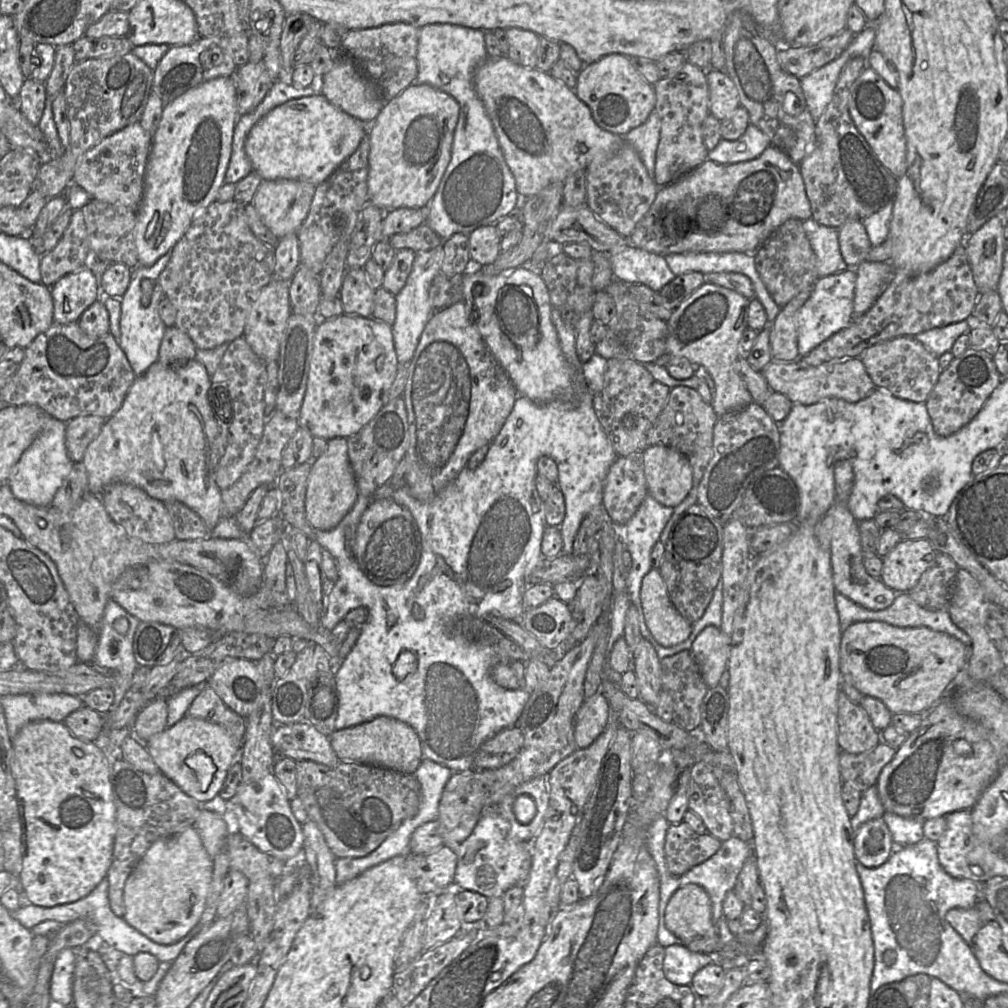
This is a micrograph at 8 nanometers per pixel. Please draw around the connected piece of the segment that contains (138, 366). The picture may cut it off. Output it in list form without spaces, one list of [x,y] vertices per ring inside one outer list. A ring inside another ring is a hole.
[[[167,252],[151,266],[138,265],[132,270],[129,286],[121,298],[120,339],[118,344],[136,376],[143,374],[158,361],[160,344],[166,325],[159,316],[159,303],[164,297],[159,282],[160,275],[170,259]]]

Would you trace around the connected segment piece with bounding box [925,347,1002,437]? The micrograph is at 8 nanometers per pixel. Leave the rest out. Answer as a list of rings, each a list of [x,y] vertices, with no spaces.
[[[969,347],[941,370],[937,383],[925,404],[935,433],[948,437],[968,424],[980,411],[1001,382],[996,365],[986,352]]]

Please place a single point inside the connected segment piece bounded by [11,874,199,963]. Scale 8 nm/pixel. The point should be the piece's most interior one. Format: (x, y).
(114, 932)

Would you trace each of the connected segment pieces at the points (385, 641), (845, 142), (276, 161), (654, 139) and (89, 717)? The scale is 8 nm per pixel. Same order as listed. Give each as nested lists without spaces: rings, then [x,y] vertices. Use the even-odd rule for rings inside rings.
[[[552,308],[551,310],[551,317],[552,317],[552,321],[554,323],[554,326],[557,330],[557,334],[558,334],[558,338],[559,338],[559,342],[560,342],[560,347],[561,347],[561,350],[565,356],[565,358],[567,359],[567,361],[569,362],[569,364],[574,368],[574,370],[577,372],[577,373],[580,373],[580,378],[578,378],[578,375],[576,376],[575,378],[575,381],[574,381],[574,385],[573,385],[573,393],[572,393],[572,396],[570,398],[567,398],[567,399],[557,399],[557,400],[553,400],[553,401],[550,401],[550,402],[547,402],[547,403],[538,403],[538,402],[535,402],[535,401],[532,401],[531,399],[529,399],[528,397],[524,396],[524,395],[521,395],[521,394],[518,394],[516,400],[515,400],[515,403],[514,403],[514,406],[513,406],[513,409],[511,411],[511,413],[509,414],[509,416],[507,417],[501,431],[499,432],[499,434],[495,437],[495,439],[490,443],[490,446],[489,446],[489,449],[488,449],[488,452],[487,452],[487,455],[485,457],[485,459],[483,460],[483,462],[475,469],[469,469],[468,467],[465,467],[458,475],[457,477],[452,480],[450,483],[448,483],[442,490],[440,490],[437,495],[431,499],[430,501],[420,501],[416,498],[414,498],[410,492],[408,491],[408,489],[406,487],[397,487],[397,489],[393,492],[393,494],[391,495],[391,498],[393,500],[395,500],[397,503],[401,504],[402,506],[404,506],[405,508],[407,508],[411,514],[413,515],[414,519],[416,520],[417,522],[417,525],[419,527],[419,530],[420,530],[420,534],[421,534],[421,543],[422,543],[422,554],[421,554],[421,559],[420,559],[420,562],[419,562],[419,565],[416,569],[416,571],[413,573],[413,575],[407,579],[406,581],[402,582],[402,583],[399,583],[399,584],[395,584],[395,585],[391,585],[391,586],[380,586],[380,585],[377,585],[375,583],[373,583],[371,580],[368,579],[368,577],[363,573],[363,571],[360,569],[358,563],[356,562],[354,556],[353,556],[353,552],[352,552],[352,545],[353,545],[353,542],[354,542],[354,538],[355,538],[355,534],[356,534],[356,529],[357,529],[357,526],[359,524],[359,521],[361,519],[361,516],[362,514],[364,513],[364,511],[366,510],[366,508],[368,507],[368,505],[370,504],[372,498],[369,497],[369,496],[363,496],[362,494],[358,494],[357,496],[357,500],[356,502],[354,503],[353,507],[350,509],[350,511],[347,513],[347,515],[342,519],[342,521],[335,527],[333,528],[332,530],[328,530],[328,531],[323,531],[323,530],[316,530],[315,532],[315,536],[314,536],[314,539],[319,542],[319,544],[329,550],[333,555],[334,557],[337,559],[338,561],[338,565],[339,565],[339,577],[338,579],[336,580],[335,582],[335,585],[331,591],[331,593],[329,594],[328,596],[328,599],[327,599],[327,605],[320,617],[320,623],[321,625],[326,628],[327,630],[329,631],[332,631],[335,626],[338,624],[339,621],[343,620],[344,617],[346,616],[346,614],[356,608],[359,608],[361,606],[365,607],[367,610],[368,610],[368,618],[366,620],[366,622],[361,626],[361,633],[360,633],[360,636],[357,640],[357,642],[355,643],[353,649],[351,650],[351,652],[347,655],[347,657],[345,658],[344,661],[342,661],[342,663],[340,664],[340,668],[339,670],[336,672],[335,674],[335,681],[336,681],[336,685],[337,685],[337,689],[338,689],[338,693],[339,693],[339,710],[338,710],[338,716],[337,716],[337,719],[335,721],[335,729],[336,730],[341,730],[341,729],[345,729],[345,728],[349,728],[349,727],[353,727],[353,726],[356,726],[356,725],[359,725],[359,724],[362,724],[362,723],[365,723],[365,722],[368,722],[378,716],[388,716],[388,717],[392,717],[392,718],[395,718],[395,719],[398,719],[408,725],[410,725],[418,734],[419,738],[420,738],[420,743],[421,743],[421,748],[422,748],[422,753],[423,753],[423,759],[429,759],[429,760],[432,760],[436,763],[439,763],[439,764],[442,764],[446,767],[448,767],[452,773],[454,772],[462,772],[462,771],[467,771],[467,770],[489,770],[489,769],[474,769],[474,760],[475,760],[475,756],[476,756],[476,753],[477,751],[479,750],[480,746],[485,742],[487,741],[488,739],[492,738],[494,735],[496,735],[497,733],[499,733],[501,730],[505,729],[505,728],[508,728],[508,727],[512,727],[512,726],[515,726],[516,725],[516,722],[518,720],[518,718],[520,717],[521,715],[521,712],[527,702],[527,700],[529,699],[529,696],[530,696],[530,693],[525,689],[524,686],[522,686],[521,688],[519,689],[515,689],[515,690],[510,690],[510,689],[506,689],[506,688],[503,688],[501,686],[499,686],[498,684],[496,684],[493,679],[491,678],[491,669],[494,665],[498,664],[498,663],[501,663],[503,662],[501,660],[501,658],[498,656],[498,654],[491,648],[489,647],[486,647],[486,646],[481,646],[479,644],[476,644],[474,642],[471,642],[467,639],[465,639],[462,635],[460,634],[454,634],[451,632],[451,630],[453,630],[453,624],[455,622],[460,622],[462,618],[467,618],[467,617],[470,617],[470,616],[475,616],[475,615],[480,615],[480,616],[486,616],[486,615],[494,615],[494,616],[498,616],[498,617],[501,617],[501,618],[504,618],[504,619],[508,619],[508,620],[513,620],[513,621],[520,621],[521,618],[522,618],[522,615],[523,613],[525,612],[526,610],[526,607],[525,607],[525,604],[524,604],[524,601],[523,601],[523,591],[524,589],[527,587],[526,586],[526,579],[527,579],[527,576],[530,574],[530,572],[537,566],[537,564],[540,562],[540,560],[543,558],[542,556],[542,553],[541,553],[541,543],[542,543],[542,537],[543,537],[543,533],[544,533],[544,530],[547,526],[546,524],[546,521],[545,521],[545,509],[544,509],[544,504],[543,504],[543,500],[540,498],[539,496],[539,493],[537,492],[537,489],[536,489],[536,485],[535,485],[535,478],[537,476],[537,468],[536,468],[536,462],[538,460],[538,458],[540,456],[543,456],[543,455],[546,455],[546,456],[549,456],[551,457],[556,465],[557,465],[557,469],[558,469],[558,479],[557,479],[557,486],[560,488],[561,492],[563,493],[563,496],[564,496],[564,500],[565,500],[565,516],[564,516],[564,519],[562,521],[562,523],[560,524],[560,526],[558,527],[560,529],[560,532],[561,532],[561,536],[562,536],[562,541],[563,541],[563,553],[567,553],[567,554],[572,554],[572,548],[573,548],[573,542],[574,542],[574,539],[575,539],[575,536],[577,534],[577,531],[580,527],[580,524],[583,520],[583,518],[596,506],[602,504],[602,498],[603,498],[603,487],[604,487],[604,482],[605,482],[605,479],[606,479],[606,476],[608,474],[608,471],[609,471],[609,468],[611,467],[611,465],[613,464],[613,462],[618,458],[618,455],[616,454],[616,452],[614,451],[610,441],[608,440],[596,414],[595,414],[595,411],[594,411],[594,408],[593,408],[593,393],[589,390],[588,386],[586,385],[585,383],[585,379],[581,373],[581,370],[582,370],[582,362],[580,361],[577,353],[576,353],[576,346],[575,346],[575,329],[573,327],[571,327],[570,325],[568,325],[564,320],[563,318],[561,317],[560,315],[560,312],[556,309],[556,308]]]
[[[862,57],[850,59],[841,70],[833,97],[815,123],[815,142],[799,169],[811,206],[811,218],[821,225],[840,228],[851,220],[864,220],[889,202],[897,190],[895,178],[877,159],[849,113],[850,90],[866,67]]]
[[[322,94],[292,99],[272,109],[253,126],[245,142],[245,152],[251,161],[253,171],[257,172],[262,180],[300,180],[318,186],[357,150],[362,139],[368,135],[366,125],[368,124],[364,124],[330,103]]]
[[[653,111],[643,124],[633,128],[624,136],[625,142],[634,147],[649,176],[653,179],[660,132],[661,122],[659,116],[656,111]]]
[[[83,705],[70,713],[63,722],[76,738],[94,742],[103,731],[103,718],[97,711]]]

